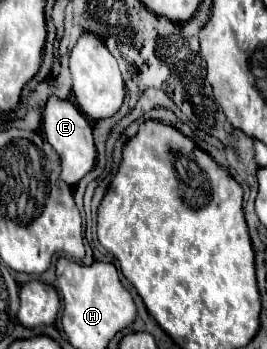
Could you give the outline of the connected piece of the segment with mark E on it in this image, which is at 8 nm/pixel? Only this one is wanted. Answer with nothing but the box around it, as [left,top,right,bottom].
[43,97,95,185]

